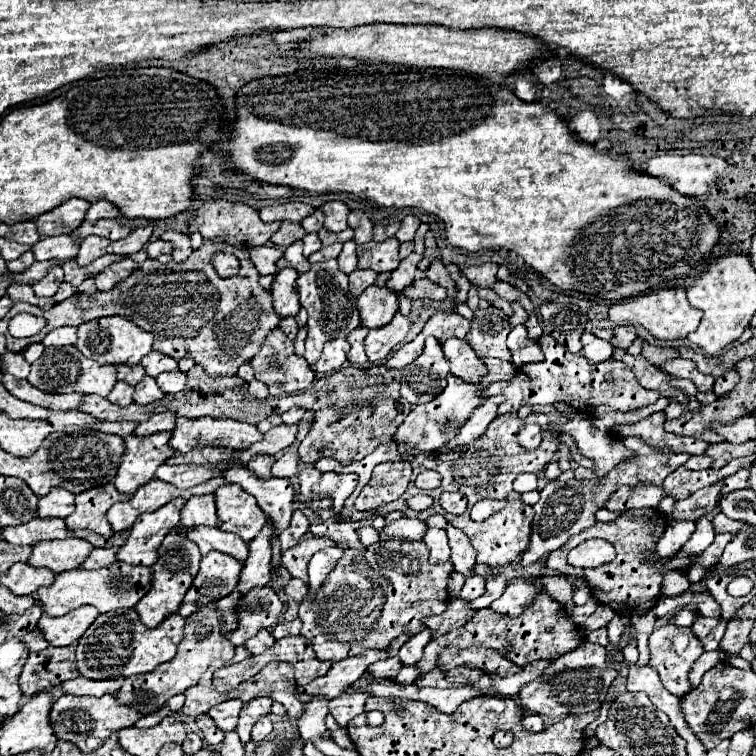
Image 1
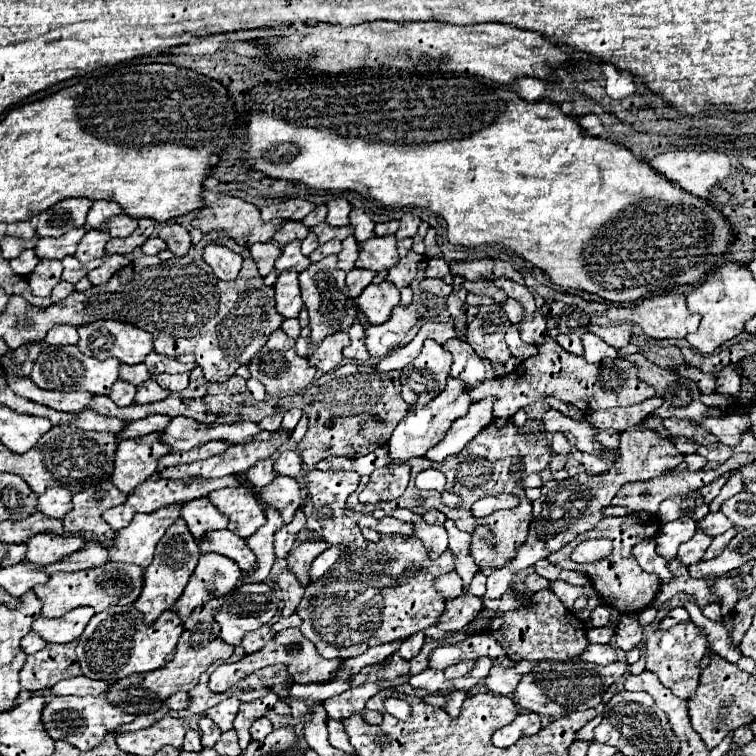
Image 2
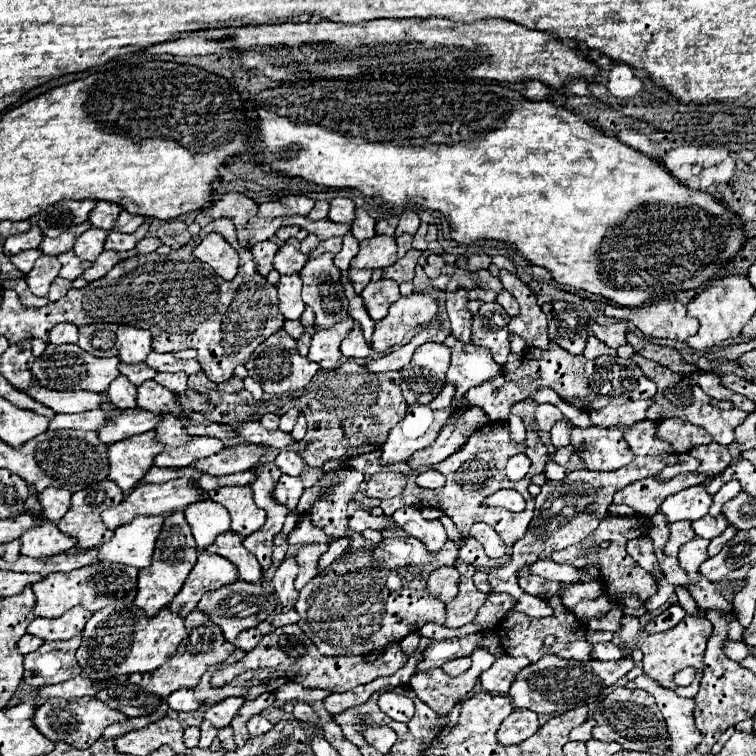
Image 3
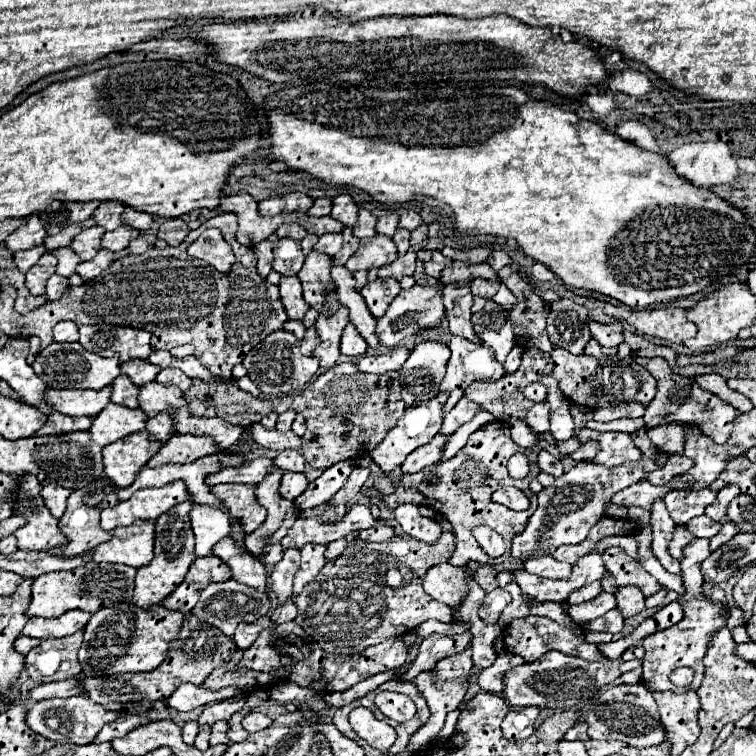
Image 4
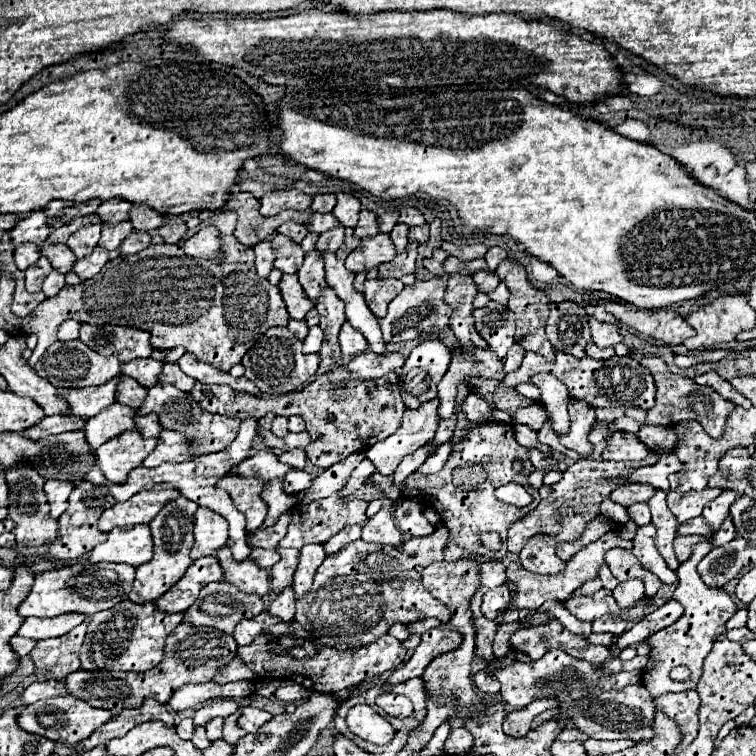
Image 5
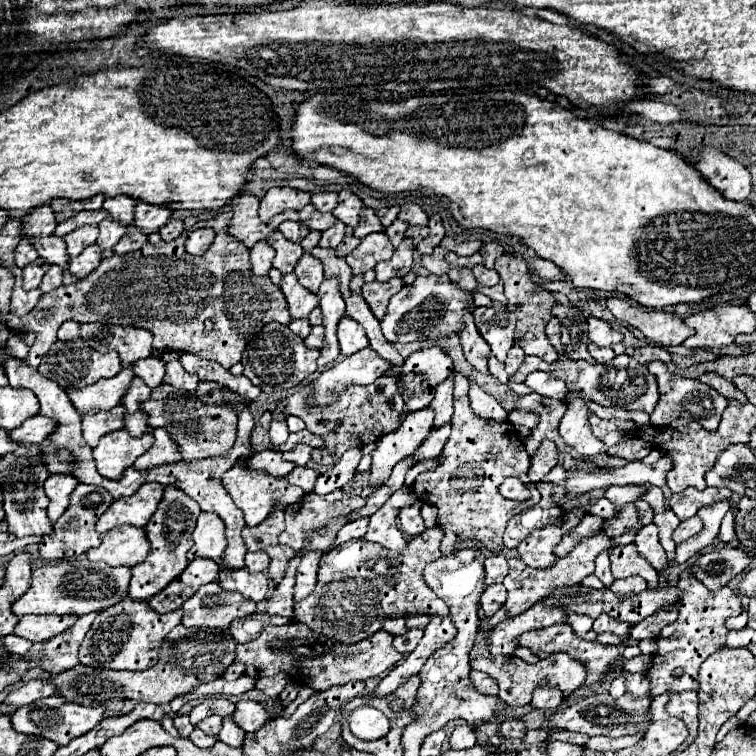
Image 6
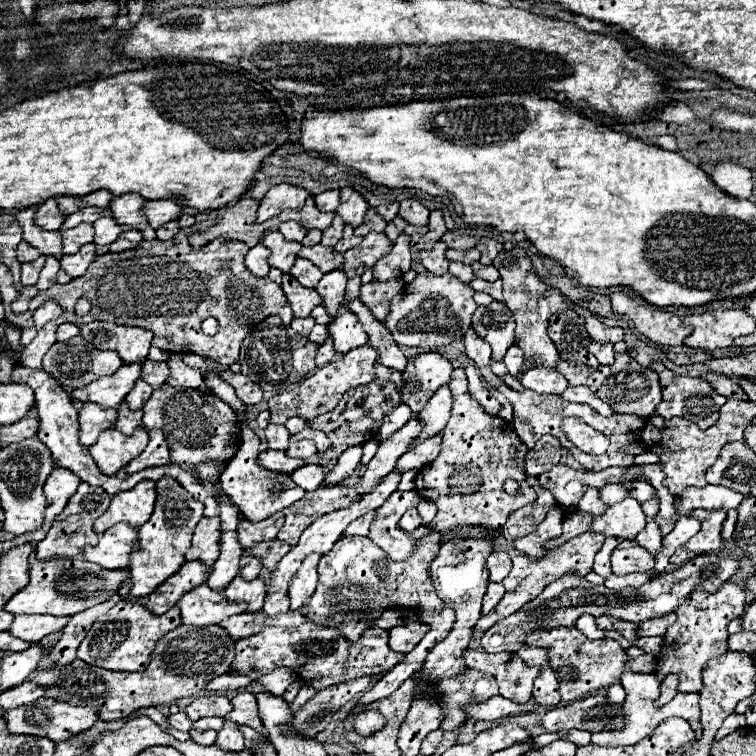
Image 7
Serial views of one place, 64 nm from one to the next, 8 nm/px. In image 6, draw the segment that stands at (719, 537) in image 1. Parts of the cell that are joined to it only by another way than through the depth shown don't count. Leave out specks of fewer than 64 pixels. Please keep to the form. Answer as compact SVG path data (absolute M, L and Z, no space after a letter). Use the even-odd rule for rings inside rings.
M728 510L728 514L724 516L718 538L720 538L722 542L730 542L730 540L734 538L734 512L732 512L732 510Z

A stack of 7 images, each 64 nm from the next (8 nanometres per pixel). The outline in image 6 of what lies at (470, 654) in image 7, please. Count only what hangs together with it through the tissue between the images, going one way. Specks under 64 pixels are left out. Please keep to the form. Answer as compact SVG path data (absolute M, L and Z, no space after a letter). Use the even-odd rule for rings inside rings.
M564 654L556 656L554 660L544 658L544 660L536 662L536 664L526 664L524 660L520 660L516 656L478 656L478 658L470 660L470 666L474 670L490 674L500 686L498 696L510 706L530 704L532 690L542 682L550 682L552 686L560 686L560 690L564 694L572 694L574 690L580 688L580 684L584 682L584 676L586 676L586 668L580 662L576 662L576 660L572 660L570 656L564 656Z

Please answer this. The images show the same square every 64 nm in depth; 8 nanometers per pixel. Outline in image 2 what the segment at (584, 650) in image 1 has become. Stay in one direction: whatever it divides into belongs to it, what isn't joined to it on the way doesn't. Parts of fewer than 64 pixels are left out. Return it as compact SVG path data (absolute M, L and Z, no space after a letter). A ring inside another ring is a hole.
M590 644L584 652L584 656L580 656L580 660L596 662L596 664L608 664L608 662L614 662L616 658L618 658L618 654L610 644Z

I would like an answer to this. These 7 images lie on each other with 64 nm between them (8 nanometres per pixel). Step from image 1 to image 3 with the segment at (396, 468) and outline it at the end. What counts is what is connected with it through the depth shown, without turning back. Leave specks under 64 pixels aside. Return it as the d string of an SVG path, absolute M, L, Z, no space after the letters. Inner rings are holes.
M382 470L378 474L374 474L368 480L366 486L366 496L374 496L374 498L394 498L398 496L406 486L404 474L402 472L390 472L390 470Z

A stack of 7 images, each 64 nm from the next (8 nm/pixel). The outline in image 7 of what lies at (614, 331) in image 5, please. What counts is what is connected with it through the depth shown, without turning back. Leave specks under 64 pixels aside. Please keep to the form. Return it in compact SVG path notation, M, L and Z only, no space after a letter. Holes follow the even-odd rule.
M586 316L586 330L594 342L618 342L624 338L624 332L620 326L606 326L594 316Z

